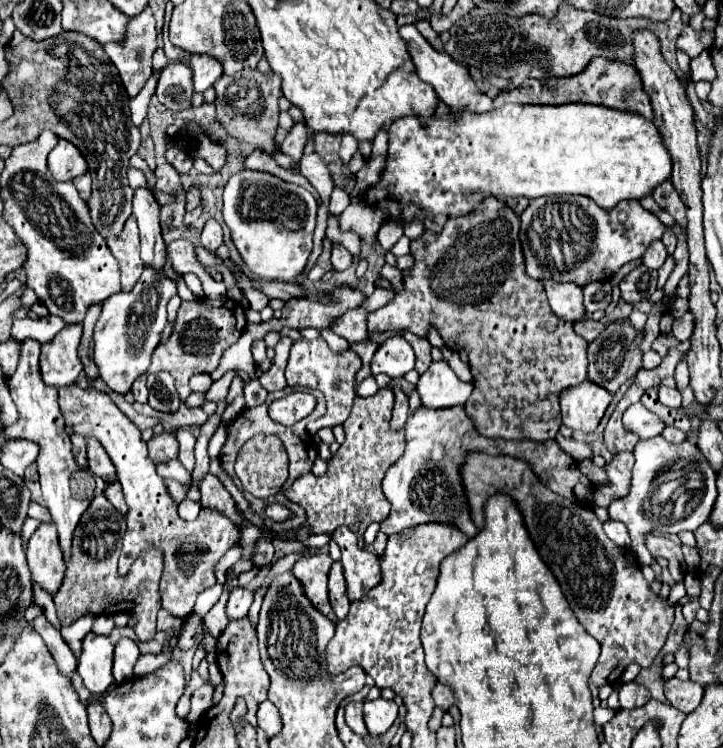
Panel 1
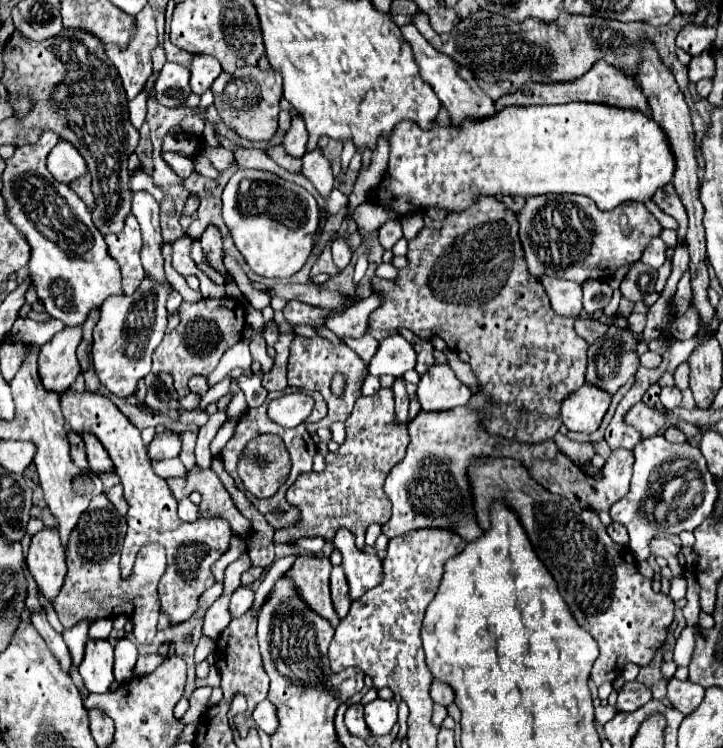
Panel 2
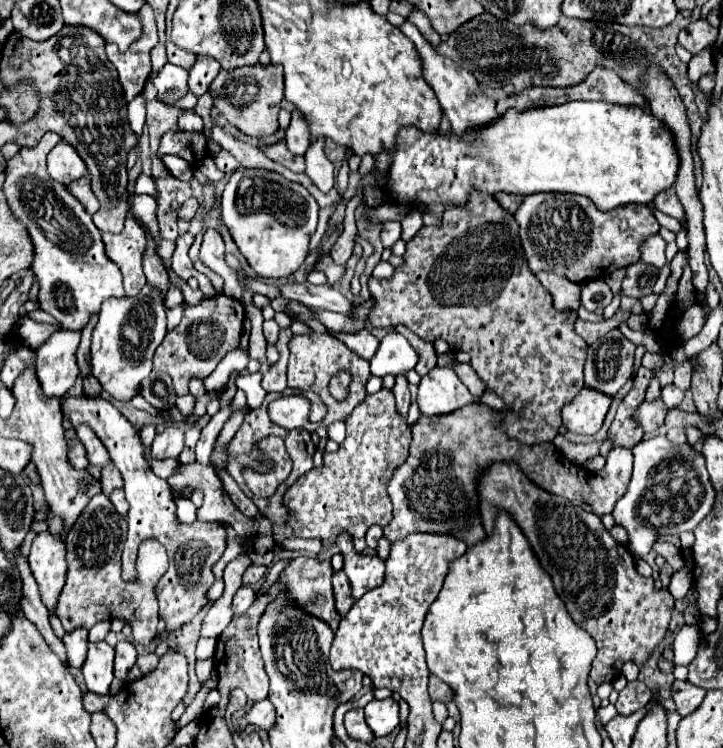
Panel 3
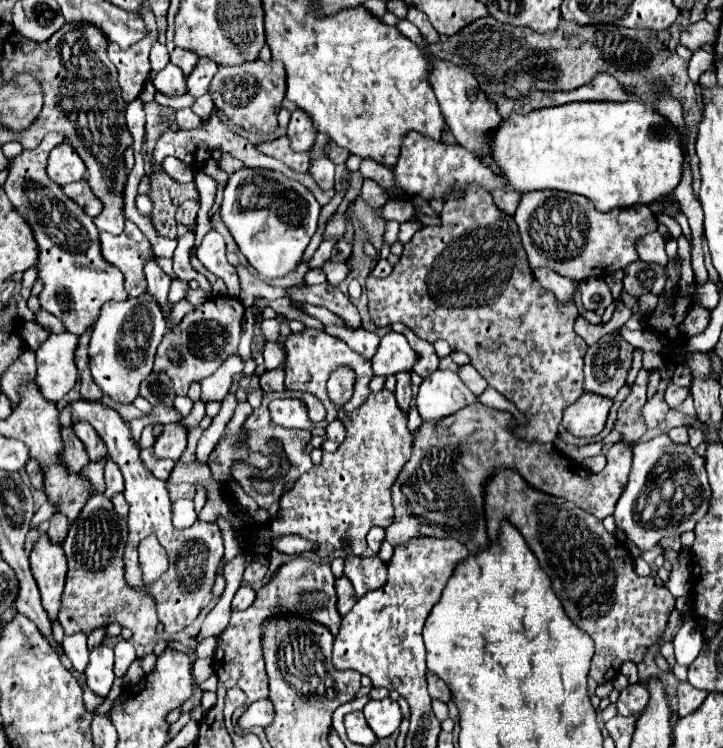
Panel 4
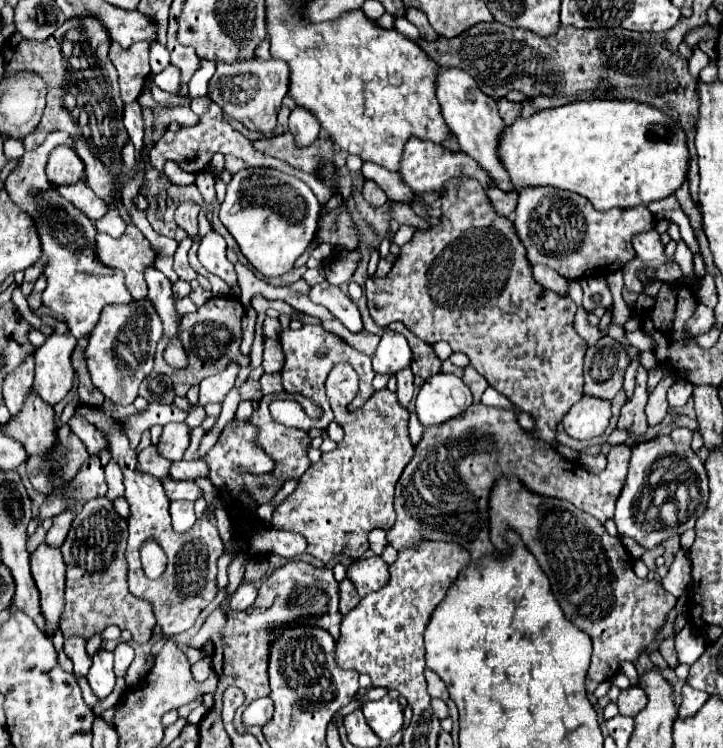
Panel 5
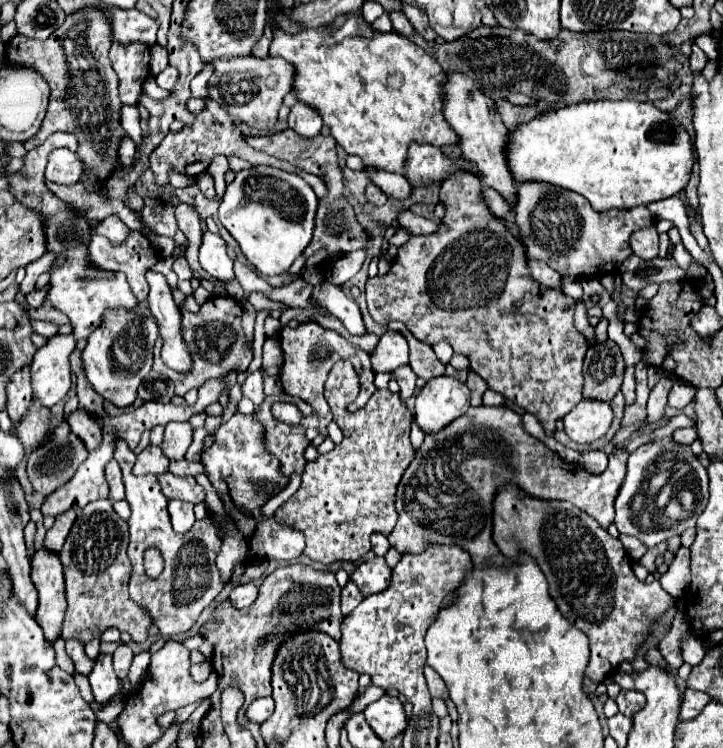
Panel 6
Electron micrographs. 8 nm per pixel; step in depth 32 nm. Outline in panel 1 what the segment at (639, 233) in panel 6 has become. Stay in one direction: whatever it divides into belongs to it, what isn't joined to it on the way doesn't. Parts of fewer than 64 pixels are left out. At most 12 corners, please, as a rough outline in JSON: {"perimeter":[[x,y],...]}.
{"perimeter":[[662,240],[646,248],[642,262],[658,270],[668,258]]}

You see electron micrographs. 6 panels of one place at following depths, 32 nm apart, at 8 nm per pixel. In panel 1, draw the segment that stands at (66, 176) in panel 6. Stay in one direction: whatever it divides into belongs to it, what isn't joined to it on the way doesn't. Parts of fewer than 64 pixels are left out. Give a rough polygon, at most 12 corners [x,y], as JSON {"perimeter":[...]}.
{"perimeter":[[60,140],[48,154],[48,170],[66,182],[86,174],[80,150]]}

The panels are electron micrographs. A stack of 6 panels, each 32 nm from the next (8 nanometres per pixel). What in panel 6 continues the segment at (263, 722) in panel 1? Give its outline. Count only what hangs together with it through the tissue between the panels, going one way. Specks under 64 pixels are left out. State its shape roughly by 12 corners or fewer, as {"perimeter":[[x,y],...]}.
{"perimeter":[[272,696],[254,700],[246,716],[262,724],[274,712]]}

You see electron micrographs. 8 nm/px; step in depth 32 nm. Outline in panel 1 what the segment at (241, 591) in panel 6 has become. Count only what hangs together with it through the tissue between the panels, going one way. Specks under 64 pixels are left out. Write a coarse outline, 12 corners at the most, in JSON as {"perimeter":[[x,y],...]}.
{"perimeter":[[236,588],[230,594],[226,612],[230,620],[248,614],[254,592]]}

